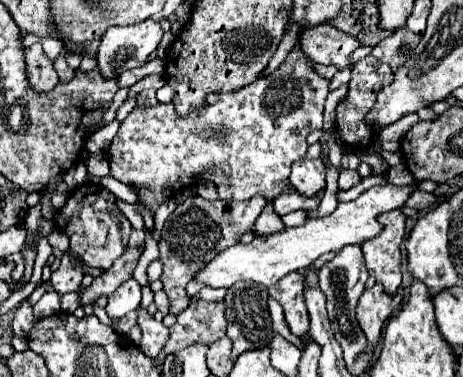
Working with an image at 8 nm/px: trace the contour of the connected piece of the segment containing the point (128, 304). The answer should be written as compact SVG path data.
M129 279L113 295L109 295L109 303L105 311L109 317L121 319L129 311L135 311L139 303L141 303L141 285L135 279Z

